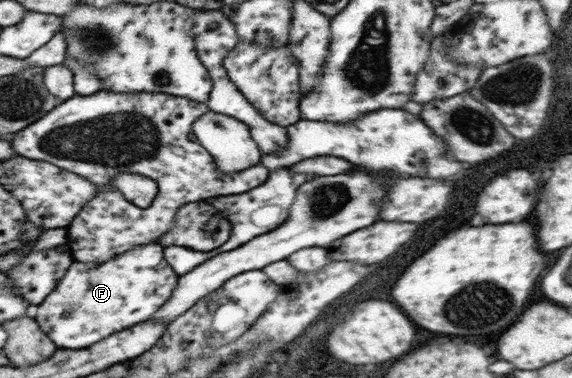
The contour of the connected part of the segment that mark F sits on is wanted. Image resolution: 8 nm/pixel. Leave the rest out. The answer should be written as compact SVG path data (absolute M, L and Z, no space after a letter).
M160 244L136 245L96 268L74 262L58 288L38 305L34 319L58 349L85 349L114 332L148 321L169 300L176 280Z

